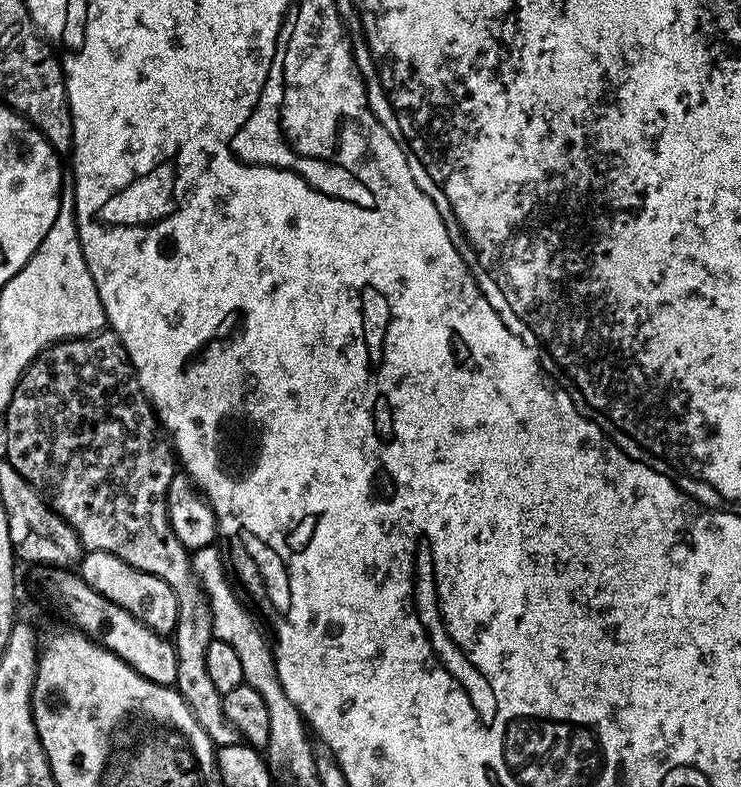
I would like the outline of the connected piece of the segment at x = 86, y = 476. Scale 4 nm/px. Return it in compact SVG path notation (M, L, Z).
M101 330L93 336L77 336L75 340L59 340L57 344L52 344L45 352L36 356L34 362L30 362L30 366L22 374L22 378L8 403L8 411L3 413L2 420L4 420L4 448L8 451L5 452L6 459L12 463L14 470L18 470L18 474L22 474L22 478L26 478L26 482L30 482L30 486L34 486L36 491L47 500L48 505L79 534L80 542L87 551L114 554L118 558L122 558L122 562L126 562L132 568L142 570L146 574L154 574L172 587L180 607L174 633L174 643L178 654L178 674L174 687L186 702L186 706L190 706L190 714L194 714L198 726L202 726L202 730L206 730L213 746L222 749L231 744L241 743L240 732L230 723L224 713L223 695L218 690L218 686L214 686L210 674L206 674L206 646L210 646L210 642L214 639L208 598L201 589L200 581L192 573L192 557L189 549L184 548L182 542L178 542L178 534L174 534L172 523L168 520L168 487L172 479L178 475L178 457L168 433L164 431L160 421L156 419L156 412L152 408L152 403L148 400L147 394L140 389L136 372L128 362L128 351L124 349L116 333L111 330Z

